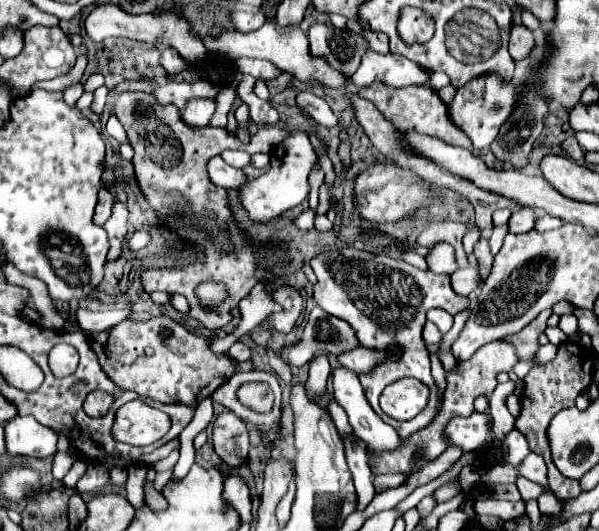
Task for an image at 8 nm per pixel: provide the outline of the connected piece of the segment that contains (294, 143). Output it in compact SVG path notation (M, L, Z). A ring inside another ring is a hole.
M293 130L291 134L297 134L297 136L291 136L285 144L275 148L277 154L273 154L273 164L269 166L269 170L263 176L245 182L239 188L241 208L247 212L247 218L255 224L263 224L281 216L285 210L295 208L309 196L309 172L317 162L317 154L311 146L307 132Z

